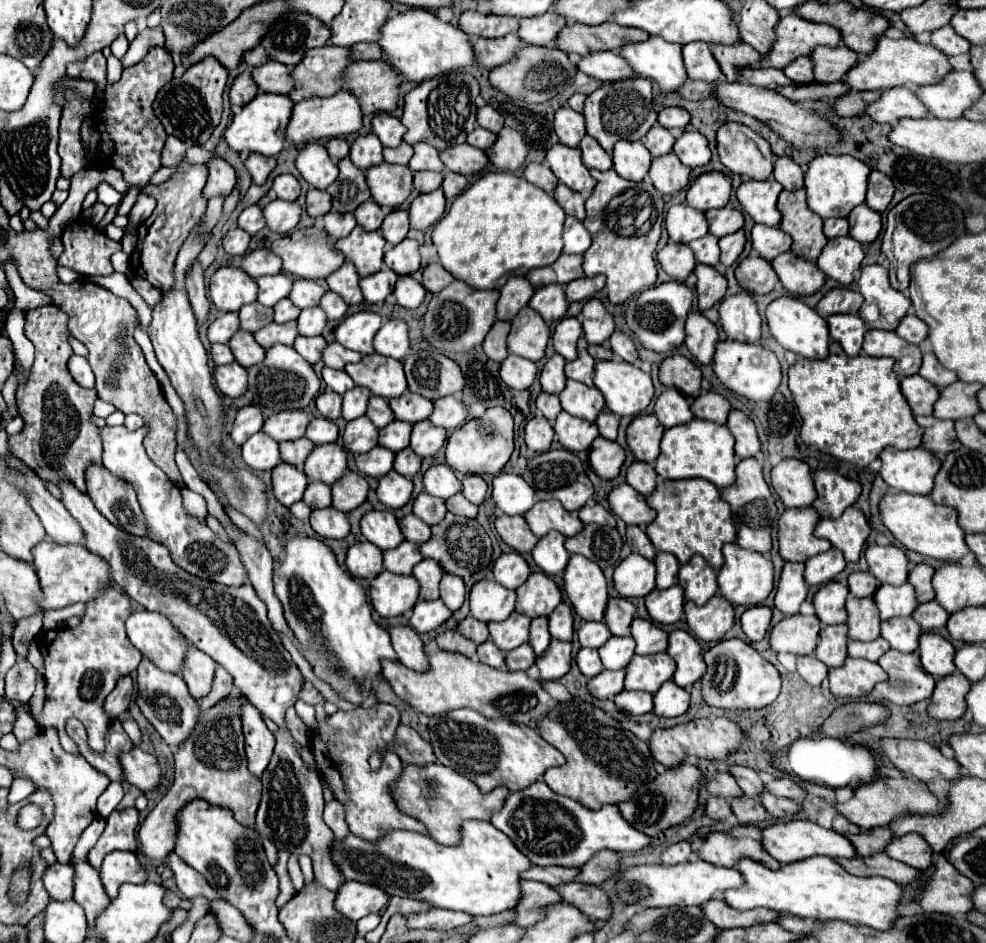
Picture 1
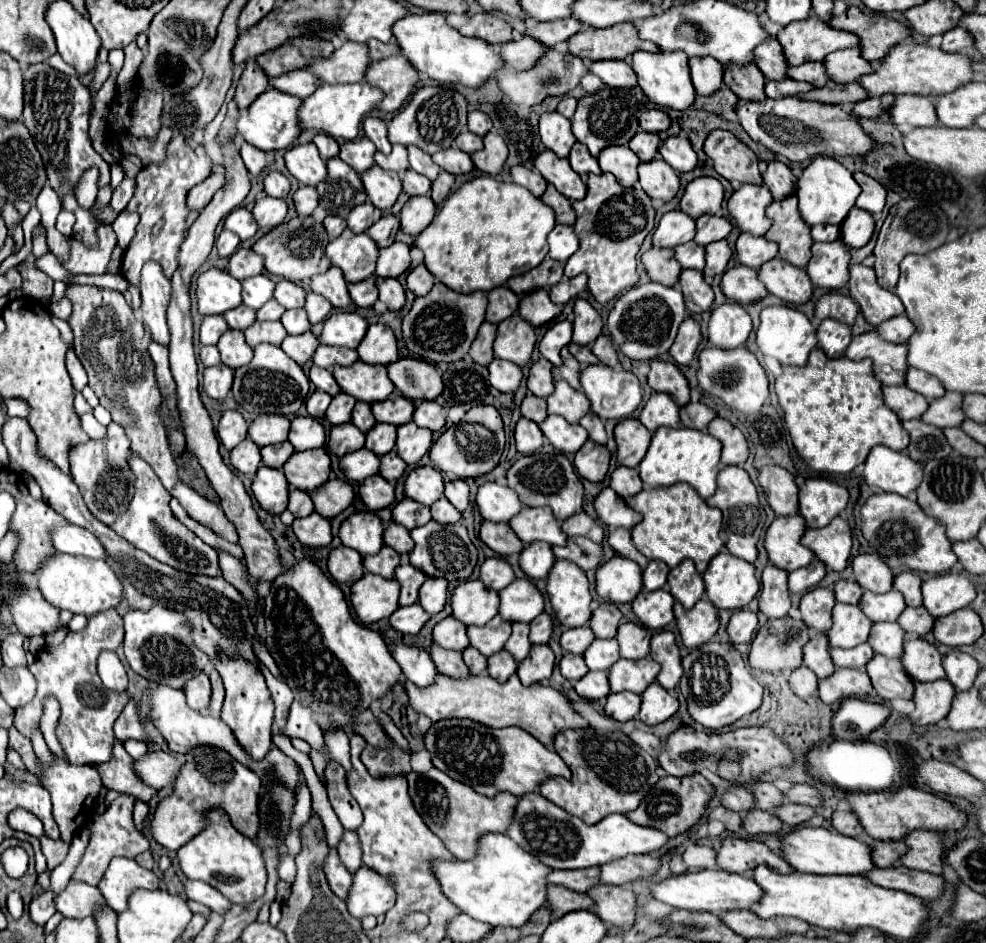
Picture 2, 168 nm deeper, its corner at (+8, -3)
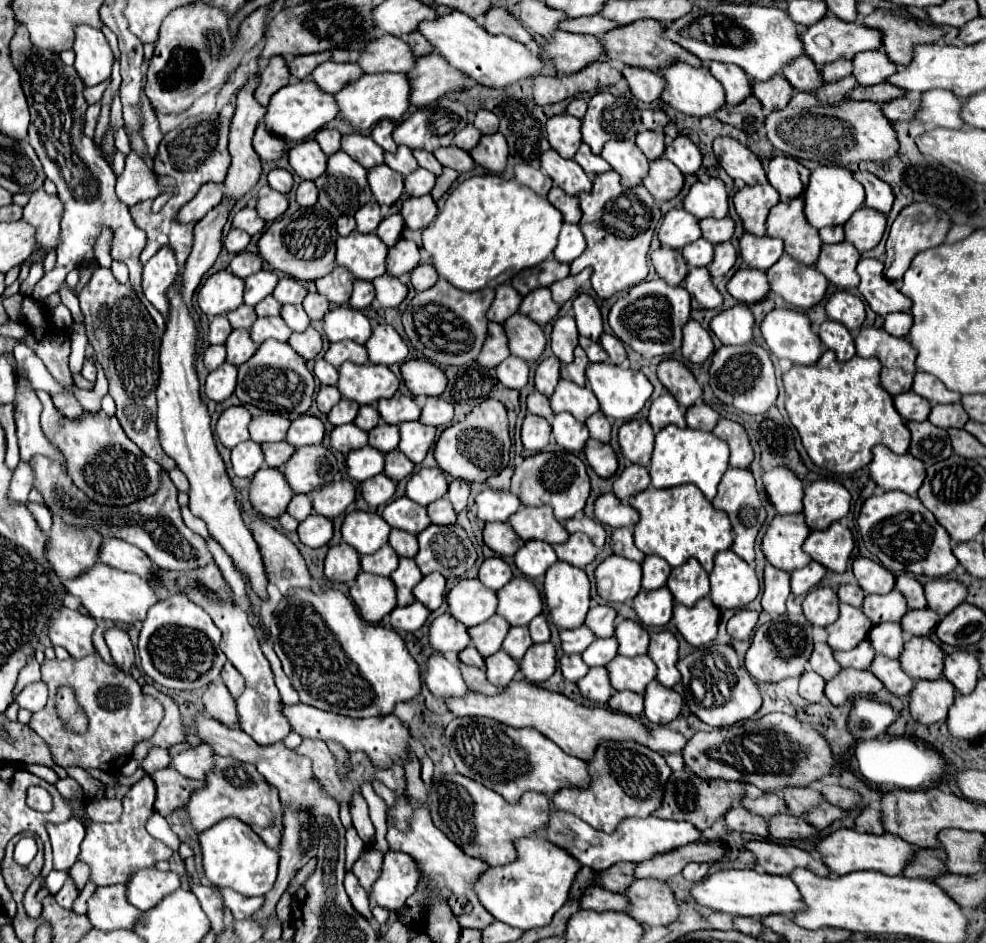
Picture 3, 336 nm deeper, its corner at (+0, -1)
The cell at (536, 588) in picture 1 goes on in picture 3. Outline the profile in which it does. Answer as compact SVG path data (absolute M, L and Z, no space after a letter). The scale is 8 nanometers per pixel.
M513 578L497 592L497 614L511 626L527 626L543 610L541 594L527 578Z

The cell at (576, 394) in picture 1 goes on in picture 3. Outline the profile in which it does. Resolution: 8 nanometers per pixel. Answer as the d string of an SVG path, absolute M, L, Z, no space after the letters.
M559 380L557 390L549 400L553 414L571 412L579 422L585 422L593 412L599 410L599 402L593 390L589 390L589 386L575 386L569 380Z

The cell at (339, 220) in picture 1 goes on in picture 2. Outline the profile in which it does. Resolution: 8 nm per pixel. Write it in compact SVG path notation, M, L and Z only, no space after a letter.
M327 216L323 220L323 228L327 230L329 238L337 238L341 236L341 232L347 228L347 222L341 218L341 216Z

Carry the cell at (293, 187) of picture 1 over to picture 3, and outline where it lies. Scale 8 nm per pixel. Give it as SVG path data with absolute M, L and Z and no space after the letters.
M283 168L271 170L269 176L267 176L267 180L269 180L269 186L271 186L273 190L283 192L283 194L287 194L287 192L291 190L291 186L293 186L293 176L291 176L291 172L287 172L287 170L283 170Z

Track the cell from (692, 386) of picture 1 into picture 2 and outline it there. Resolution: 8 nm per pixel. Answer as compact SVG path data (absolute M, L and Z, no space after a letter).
M653 360L651 362L649 386L655 392L671 394L671 398L679 406L685 406L689 402L689 382L679 372L679 368L675 364L671 364L671 362L661 362L661 360Z

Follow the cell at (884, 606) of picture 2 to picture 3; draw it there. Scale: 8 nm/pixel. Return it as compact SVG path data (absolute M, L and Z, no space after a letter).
M891 590L885 596L873 596L873 594L865 596L865 602L861 608L873 624L899 622L903 618L903 614L907 612L907 602L901 596L901 592Z

